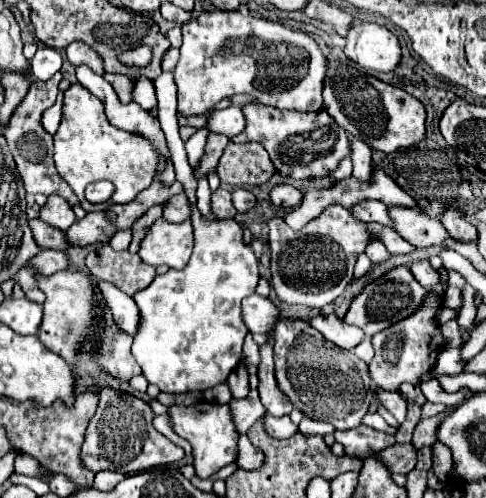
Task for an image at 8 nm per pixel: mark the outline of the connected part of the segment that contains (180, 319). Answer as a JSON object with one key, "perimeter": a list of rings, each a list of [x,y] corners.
{"perimeter":[[[193,207],[191,223],[195,229],[195,249],[187,267],[181,271],[169,269],[165,275],[157,275],[147,289],[133,295],[141,311],[141,325],[133,337],[131,353],[145,379],[165,393],[205,391],[219,383],[227,383],[229,373],[241,361],[241,347],[249,333],[241,321],[241,301],[255,291],[259,281],[259,261],[253,255],[253,249],[243,243],[243,231],[235,219],[207,223],[199,209]]]}

